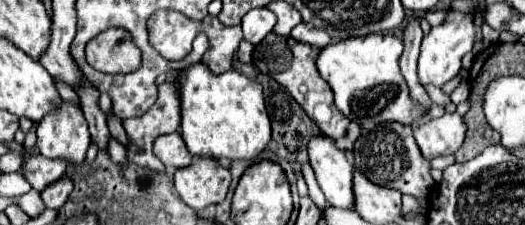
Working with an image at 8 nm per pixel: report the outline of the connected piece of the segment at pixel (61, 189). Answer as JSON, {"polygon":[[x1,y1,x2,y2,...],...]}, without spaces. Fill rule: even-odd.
{"polygon":[[63,177,61,181,45,187,45,189,41,191,41,199,43,199,45,207,49,207,49,209,59,209,59,207,67,201,67,197,69,197,71,191,73,191,73,181,71,181,69,177]]}

